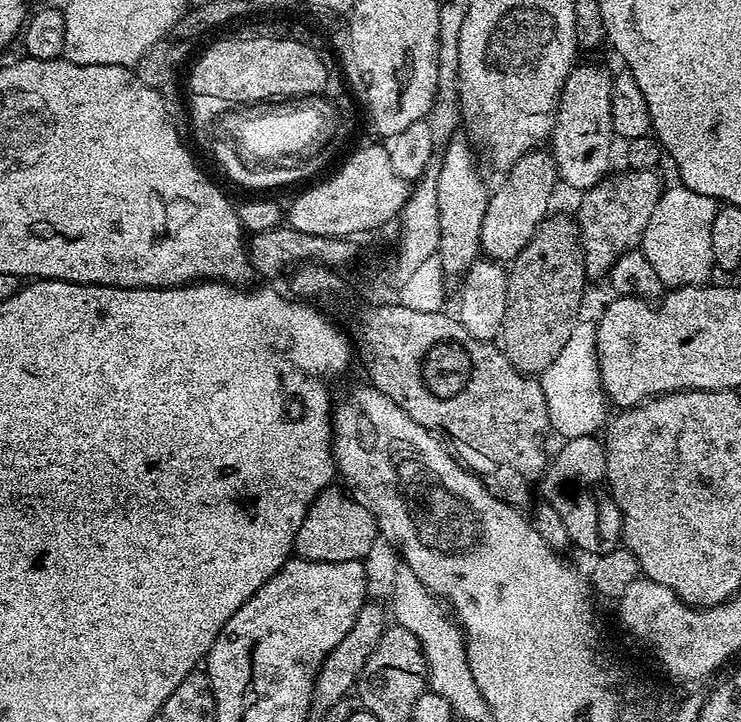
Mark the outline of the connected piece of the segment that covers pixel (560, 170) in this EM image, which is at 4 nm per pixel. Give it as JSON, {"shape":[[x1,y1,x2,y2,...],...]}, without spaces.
{"shape":[[577,63,572,73,562,86,560,101,556,107,556,125,552,128,550,151,556,163,556,175,572,188,587,190,593,188,598,181,609,175,608,163,612,160,612,119,610,118,610,94,612,93,613,73,599,68,596,64]]}

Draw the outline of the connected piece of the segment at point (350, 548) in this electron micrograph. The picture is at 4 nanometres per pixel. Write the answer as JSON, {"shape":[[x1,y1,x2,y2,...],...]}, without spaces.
{"shape":[[325,488,314,498,314,502,309,504,294,541,294,552,299,559,331,564,351,560,363,561,364,555,375,546,376,540,378,541,376,519,370,514,370,510,366,510,366,506,348,495,347,491,337,488]]}

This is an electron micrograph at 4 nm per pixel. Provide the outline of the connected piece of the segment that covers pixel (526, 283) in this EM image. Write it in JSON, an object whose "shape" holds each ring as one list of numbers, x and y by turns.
{"shape":[[555,214,545,218,530,242,510,262,507,273,506,318,502,318,498,347,519,372,539,374,558,358,570,339,570,330,581,319,586,273,575,219]]}

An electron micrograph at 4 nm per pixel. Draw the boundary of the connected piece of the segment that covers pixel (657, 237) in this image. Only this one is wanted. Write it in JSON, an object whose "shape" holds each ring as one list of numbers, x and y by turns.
{"shape":[[665,187,658,198,658,206,654,206,650,222,646,222,642,251,664,285,684,288,687,284,707,284,711,277,708,275,714,272,710,226,714,222,718,202,689,188,675,187]]}

